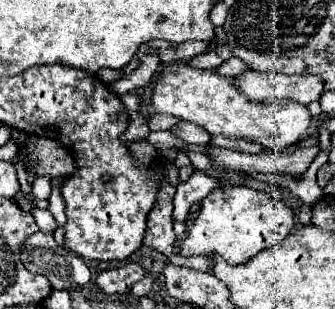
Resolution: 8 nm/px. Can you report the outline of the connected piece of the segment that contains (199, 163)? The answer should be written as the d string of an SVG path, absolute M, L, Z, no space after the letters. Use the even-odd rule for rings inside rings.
M179 148L177 151L185 152L191 160L191 165L197 170L208 171L212 167L212 163L204 154L195 153L184 148Z

